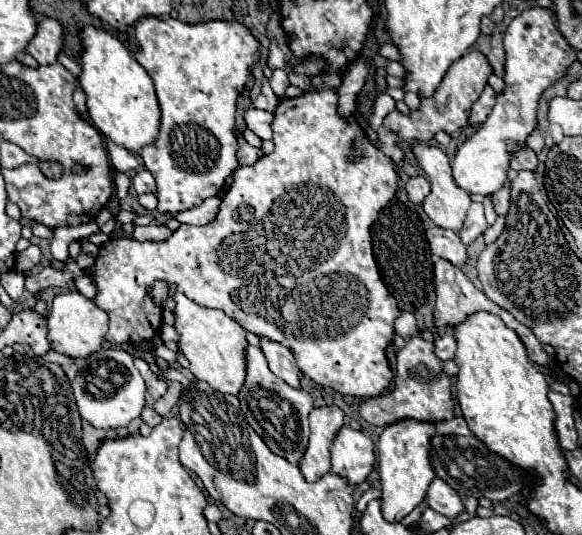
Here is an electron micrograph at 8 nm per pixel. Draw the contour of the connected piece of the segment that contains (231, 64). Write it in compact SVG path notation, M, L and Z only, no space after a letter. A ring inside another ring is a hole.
M155 16L141 18L135 26L135 36L139 40L137 62L153 78L159 108L161 126L155 144L141 148L145 168L153 174L157 182L157 210L161 214L175 216L181 210L199 206L205 198L219 194L225 180L237 170L237 136L235 136L235 110L237 96L245 89L251 68L259 62L261 44L253 30L237 20L209 20L199 24L187 24L177 18L161 20Z

